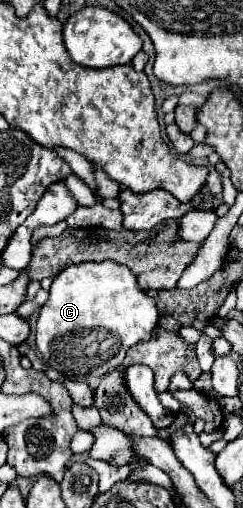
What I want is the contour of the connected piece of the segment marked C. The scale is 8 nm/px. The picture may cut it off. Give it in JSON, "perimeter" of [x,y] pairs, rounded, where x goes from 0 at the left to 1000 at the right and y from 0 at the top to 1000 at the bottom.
{"perimeter":[[[346,514],[296,526],[272,526],[239,537],[206,565],[206,585],[173,600],[156,636],[148,636],[148,687],[173,699],[181,715],[247,730],[288,750],[370,750],[436,738],[444,730],[477,726],[519,687],[560,679],[568,671],[609,671],[626,648],[650,632],[650,608],[634,589],[576,573],[551,537],[527,526],[502,526],[469,514]]]}

